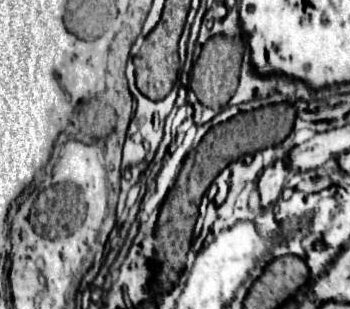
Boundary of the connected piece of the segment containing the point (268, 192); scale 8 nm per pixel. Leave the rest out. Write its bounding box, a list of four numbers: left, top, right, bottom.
[258,158,290,206]

